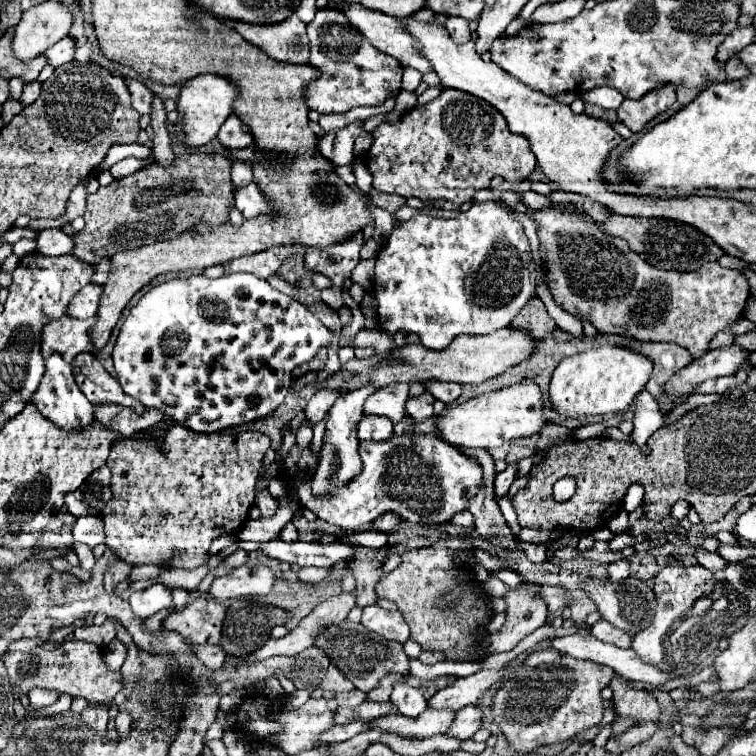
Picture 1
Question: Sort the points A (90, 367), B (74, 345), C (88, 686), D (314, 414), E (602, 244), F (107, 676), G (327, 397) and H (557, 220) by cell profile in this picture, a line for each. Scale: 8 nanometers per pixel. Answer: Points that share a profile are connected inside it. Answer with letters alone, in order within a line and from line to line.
A
B
C F
D G
E H

